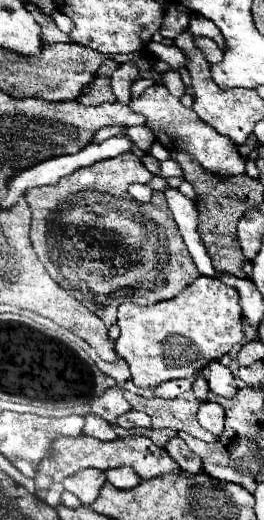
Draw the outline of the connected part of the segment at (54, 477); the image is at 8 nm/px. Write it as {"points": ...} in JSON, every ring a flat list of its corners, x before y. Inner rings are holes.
{"points":[[62,436,62,438,56,438,56,442,52,444,52,456,42,460,42,464,38,466,38,472,36,472,38,482,36,482,36,486,38,486,38,490,48,490,48,486,52,482,62,482,64,478,76,474,78,470,96,468,96,470,104,472,108,468,118,468,118,466,132,466,134,472,142,480,182,472,180,466,168,456,168,452,164,448,156,446,146,436,126,436,126,438,116,438,112,442,102,442,102,440,90,438,90,436,78,436,78,438]]}

